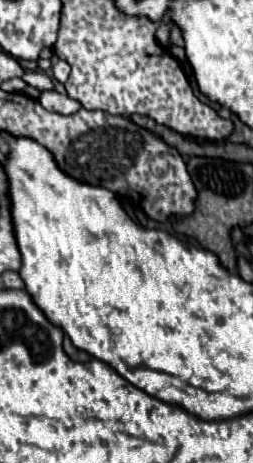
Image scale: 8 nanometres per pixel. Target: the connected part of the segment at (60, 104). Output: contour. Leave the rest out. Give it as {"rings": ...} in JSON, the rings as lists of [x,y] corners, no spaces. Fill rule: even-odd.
{"rings":[[[44,91],[38,101],[46,111],[54,111],[60,115],[72,115],[72,113],[80,111],[80,107],[82,107],[78,101],[70,99],[68,95],[60,95],[56,91]]]}

